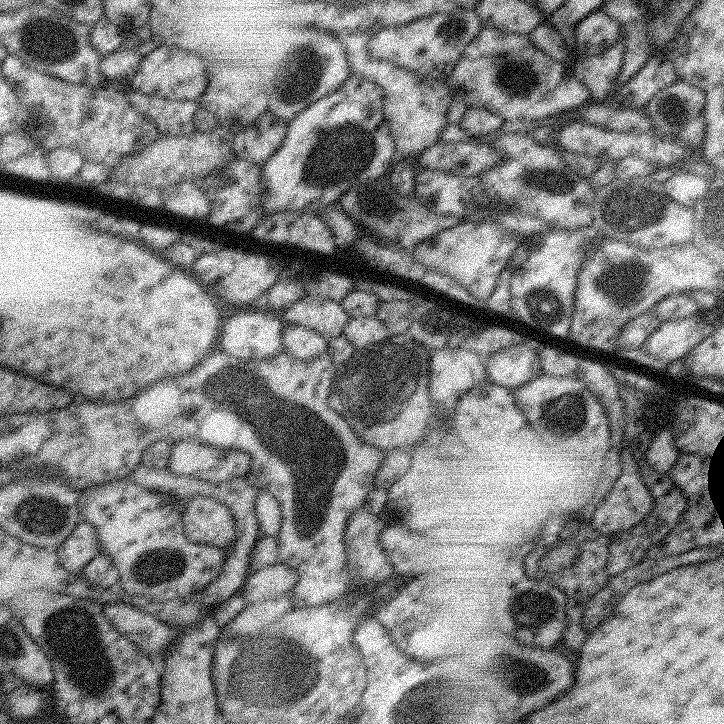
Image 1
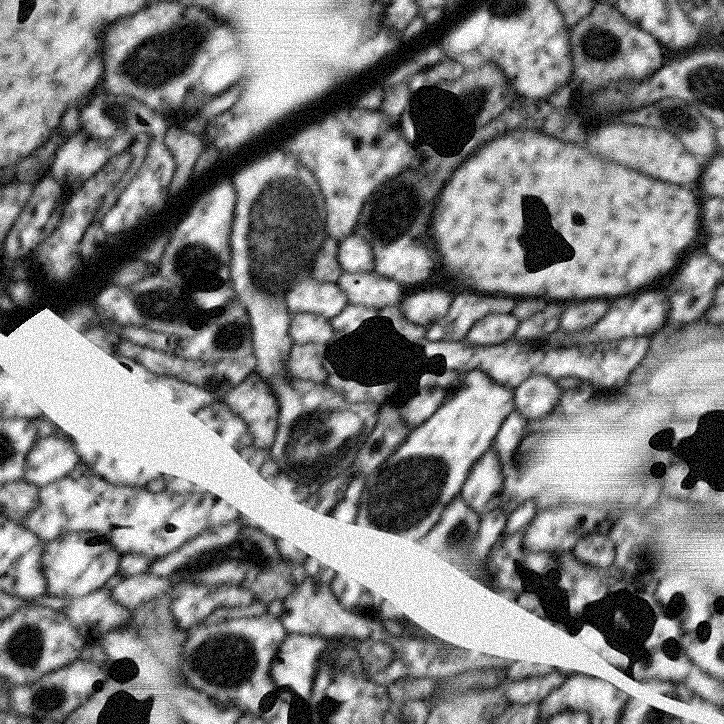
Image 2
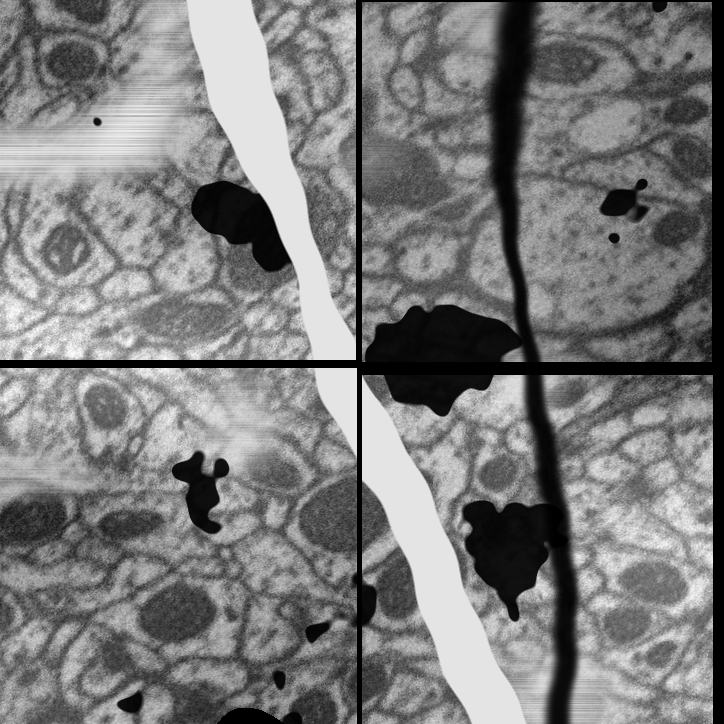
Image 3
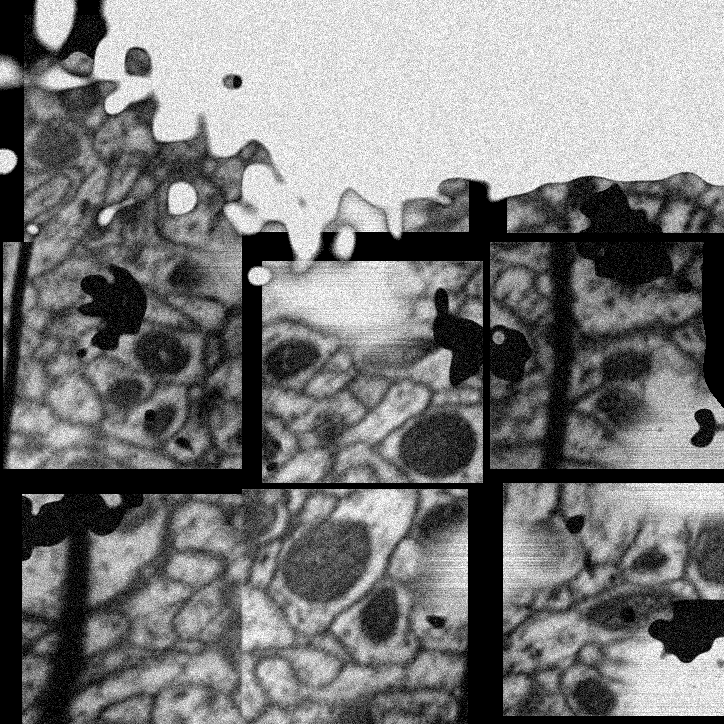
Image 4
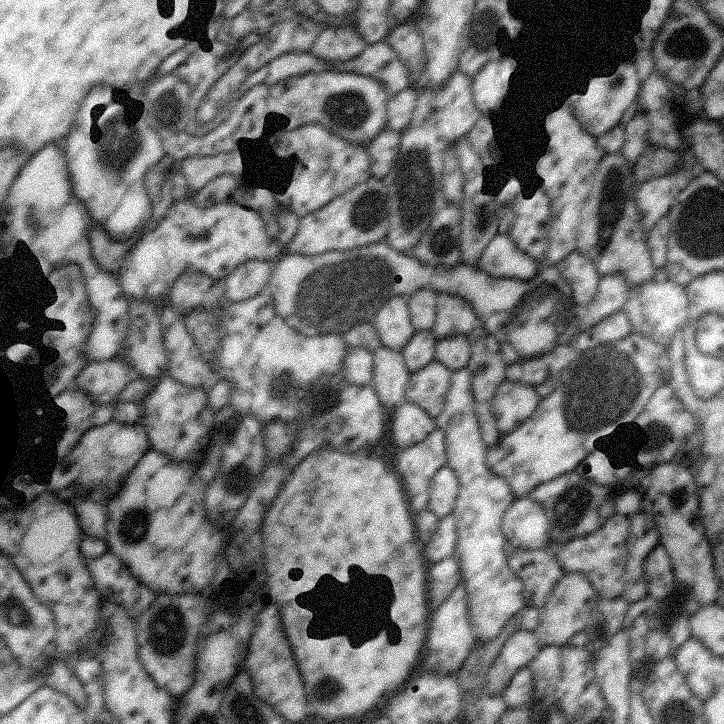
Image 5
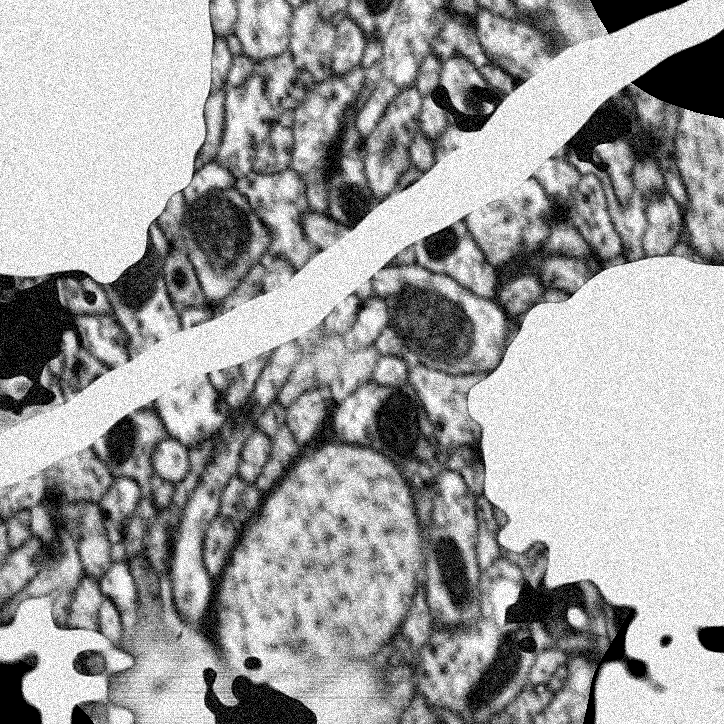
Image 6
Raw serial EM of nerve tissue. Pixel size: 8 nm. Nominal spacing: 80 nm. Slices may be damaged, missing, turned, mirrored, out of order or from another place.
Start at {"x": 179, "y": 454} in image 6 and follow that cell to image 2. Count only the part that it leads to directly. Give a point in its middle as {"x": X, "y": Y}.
{"x": 538, "y": 397}

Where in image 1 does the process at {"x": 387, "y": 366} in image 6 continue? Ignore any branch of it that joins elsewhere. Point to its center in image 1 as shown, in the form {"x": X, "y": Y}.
{"x": 305, "y": 343}

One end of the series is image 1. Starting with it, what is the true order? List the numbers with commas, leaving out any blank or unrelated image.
1, 3, 4, 5, 2, 6

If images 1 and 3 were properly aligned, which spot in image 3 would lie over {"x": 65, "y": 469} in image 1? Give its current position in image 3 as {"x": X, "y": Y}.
{"x": 541, "y": 111}

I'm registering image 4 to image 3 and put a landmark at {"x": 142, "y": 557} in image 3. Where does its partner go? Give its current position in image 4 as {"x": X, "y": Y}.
{"x": 402, "y": 389}

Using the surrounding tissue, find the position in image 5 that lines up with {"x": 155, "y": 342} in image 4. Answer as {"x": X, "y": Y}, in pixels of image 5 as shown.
{"x": 663, "y": 706}

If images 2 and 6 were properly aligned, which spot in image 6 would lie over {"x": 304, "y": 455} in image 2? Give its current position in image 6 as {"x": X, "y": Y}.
{"x": 215, "y": 211}

